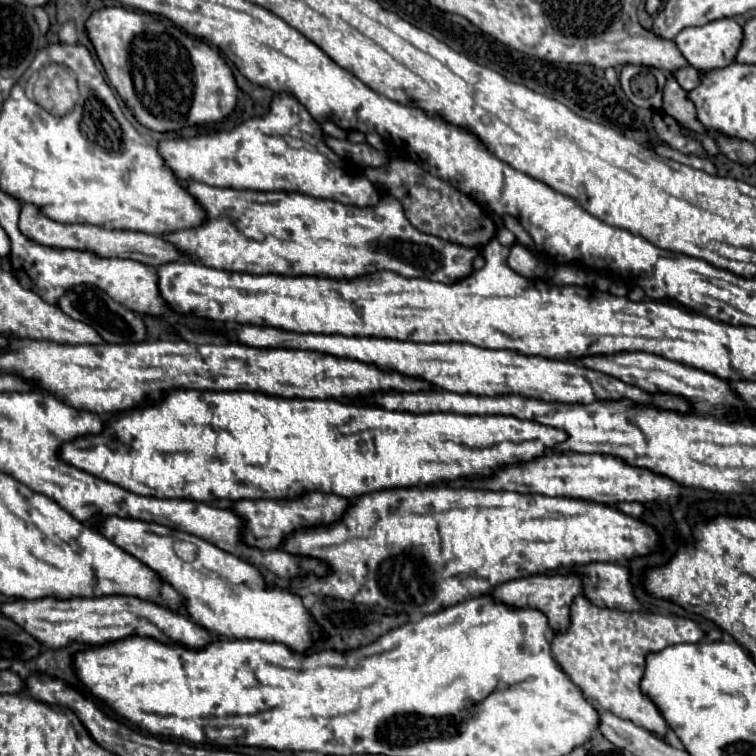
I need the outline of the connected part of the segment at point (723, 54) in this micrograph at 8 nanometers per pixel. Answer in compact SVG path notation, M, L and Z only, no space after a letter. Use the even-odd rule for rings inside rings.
M720 18L712 20L706 26L694 26L694 28L684 28L674 42L678 44L682 56L698 70L706 72L712 68L722 68L734 62L734 54L738 52L738 46L742 42L742 26L732 20L732 18Z

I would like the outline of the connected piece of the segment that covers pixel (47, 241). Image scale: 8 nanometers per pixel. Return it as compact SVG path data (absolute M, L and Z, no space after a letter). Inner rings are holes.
M24 204L20 214L20 230L28 238L34 238L36 242L42 242L44 246L58 246L58 248L74 248L74 250L92 250L98 256L108 258L132 258L150 266L162 266L174 260L184 258L184 254L162 236L146 234L146 232L128 232L128 230L104 230L90 224L60 224L56 220L50 220L46 214L40 212L34 204Z

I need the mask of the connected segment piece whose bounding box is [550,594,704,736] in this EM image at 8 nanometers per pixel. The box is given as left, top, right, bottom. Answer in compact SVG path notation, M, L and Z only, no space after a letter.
M578 594L572 600L570 626L564 632L554 632L550 644L562 670L588 700L602 710L614 712L618 718L630 720L648 732L664 736L668 728L666 720L640 690L646 654L680 642L700 642L702 638L704 632L688 618L600 608L584 594Z

